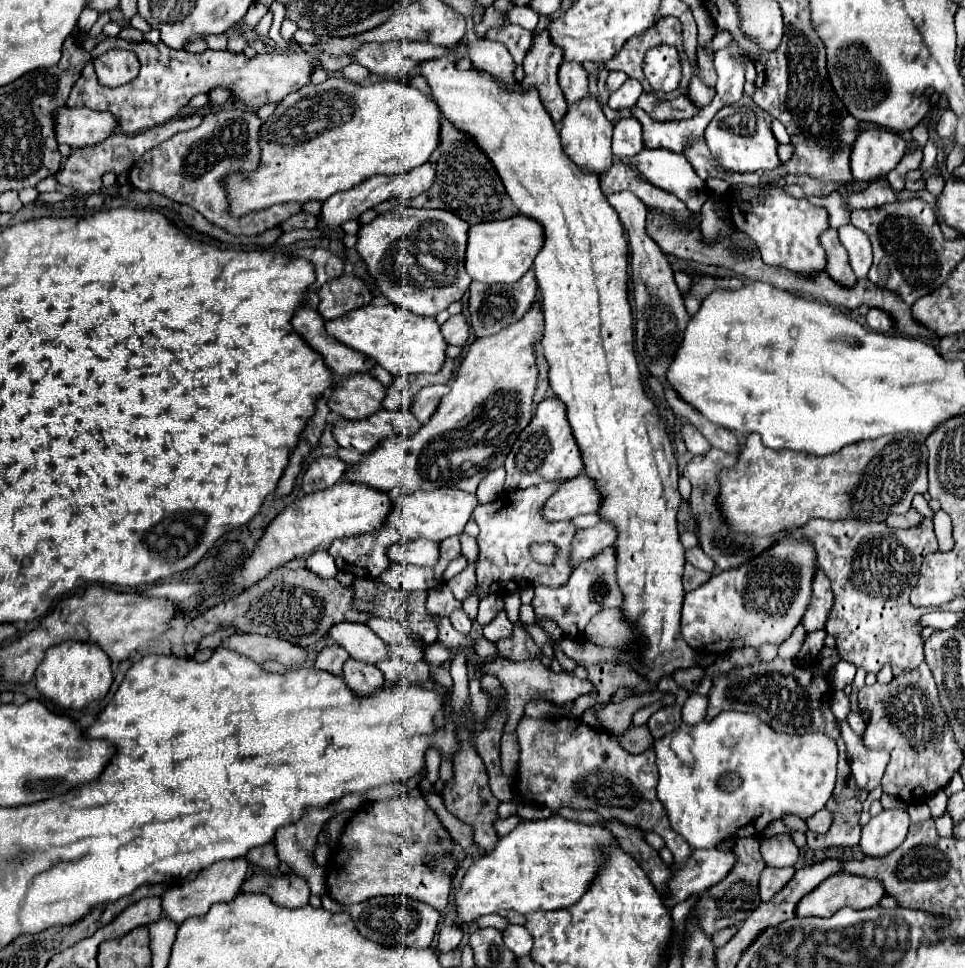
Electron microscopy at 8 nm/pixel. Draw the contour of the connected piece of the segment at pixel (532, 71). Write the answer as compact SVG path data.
M543 31L539 37L533 39L533 47L523 61L525 77L519 83L521 91L537 89L543 107L547 109L547 113L553 117L555 123L559 123L567 113L567 101L557 83L557 71L561 63L563 63L561 51L551 43L547 31Z

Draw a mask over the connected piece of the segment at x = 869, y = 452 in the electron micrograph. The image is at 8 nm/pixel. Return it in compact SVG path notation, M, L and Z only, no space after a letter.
M751 433L747 437L747 445L743 447L737 463L723 471L719 475L719 483L721 483L721 497L719 497L719 503L721 503L721 511L725 513L729 525L733 525L735 531L739 533L753 533L757 537L767 537L767 535L779 535L781 531L787 531L787 529L799 529L803 527L809 519L849 519L849 517L857 517L857 519L863 519L863 521L873 521L873 523L881 523L885 521L889 515L897 513L897 515L905 515L907 509L911 507L911 501L913 497L919 493L923 495L927 491L927 447L925 447L925 439L923 437L917 437L915 433L895 433L895 435L889 435L889 437L879 437L877 441L861 441L861 443L853 443L853 445L847 445L845 449L841 449L841 453L833 453L829 457L809 457L807 453L793 453L793 451L775 451L775 449L769 449L761 443L761 437L757 433Z

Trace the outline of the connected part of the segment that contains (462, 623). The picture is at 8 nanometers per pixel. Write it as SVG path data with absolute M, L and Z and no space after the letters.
M455 609L455 611L451 613L449 621L451 621L453 629L457 629L457 631L463 633L463 635L467 635L469 629L471 629L471 621L469 621L469 617L467 617L467 613L465 613L463 609Z

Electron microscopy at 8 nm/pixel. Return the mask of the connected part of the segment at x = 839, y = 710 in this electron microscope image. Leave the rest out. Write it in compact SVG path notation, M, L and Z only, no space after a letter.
M835 691L833 699L831 699L831 709L839 721L845 721L845 717L849 713L849 697L843 691Z

